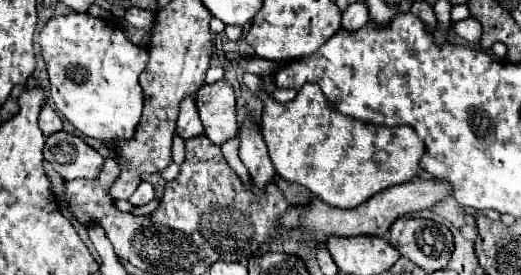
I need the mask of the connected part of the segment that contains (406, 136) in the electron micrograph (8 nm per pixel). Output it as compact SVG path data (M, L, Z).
M304 84L302 90L296 94L294 100L286 104L278 104L270 98L264 90L257 92L263 101L262 120L260 120L260 134L268 146L268 156L276 168L276 172L288 180L306 186L316 198L336 208L356 208L374 194L410 182L418 174L418 160L424 152L424 142L418 134L408 126L372 126L360 120L348 118L340 114L322 94L316 84Z

